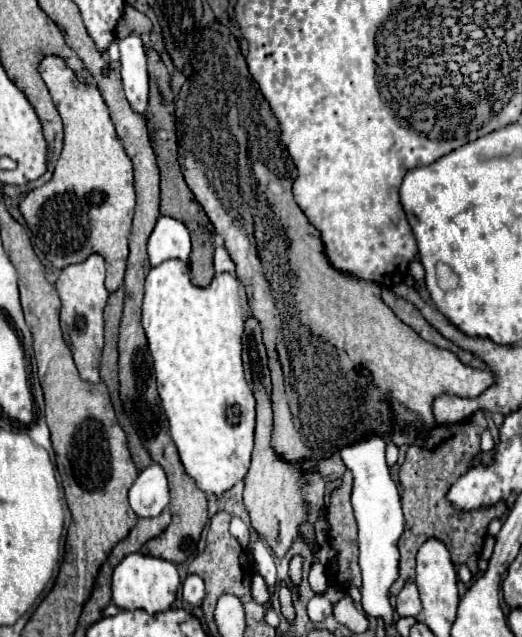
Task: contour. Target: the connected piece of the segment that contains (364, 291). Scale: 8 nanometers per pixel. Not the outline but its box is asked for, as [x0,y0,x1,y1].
[176,21,494,467]

